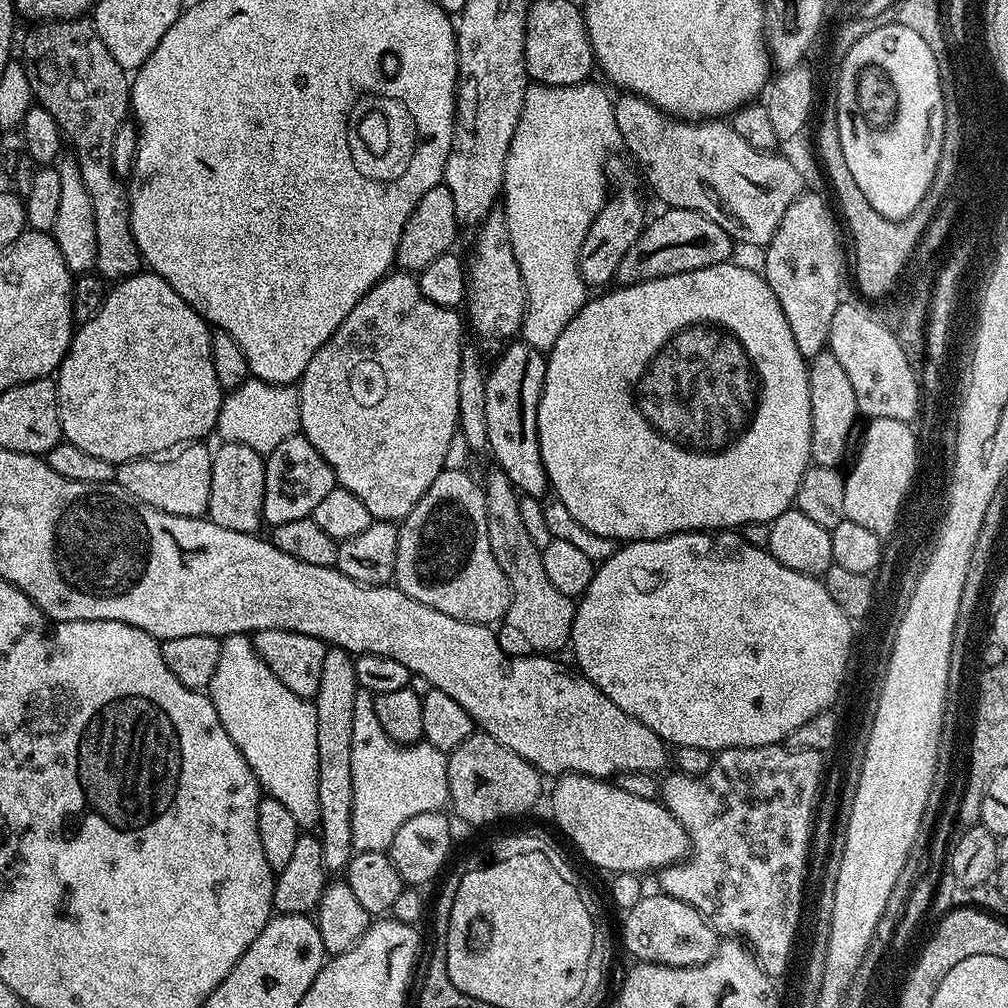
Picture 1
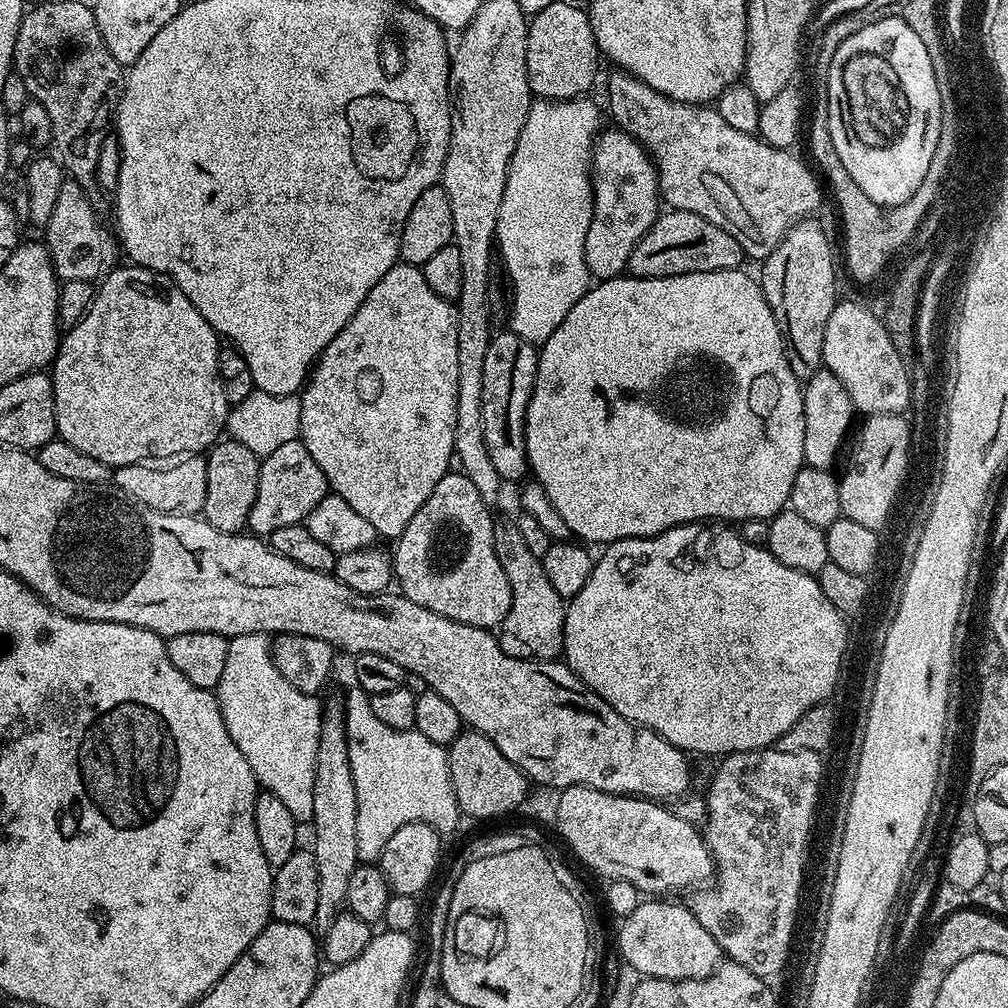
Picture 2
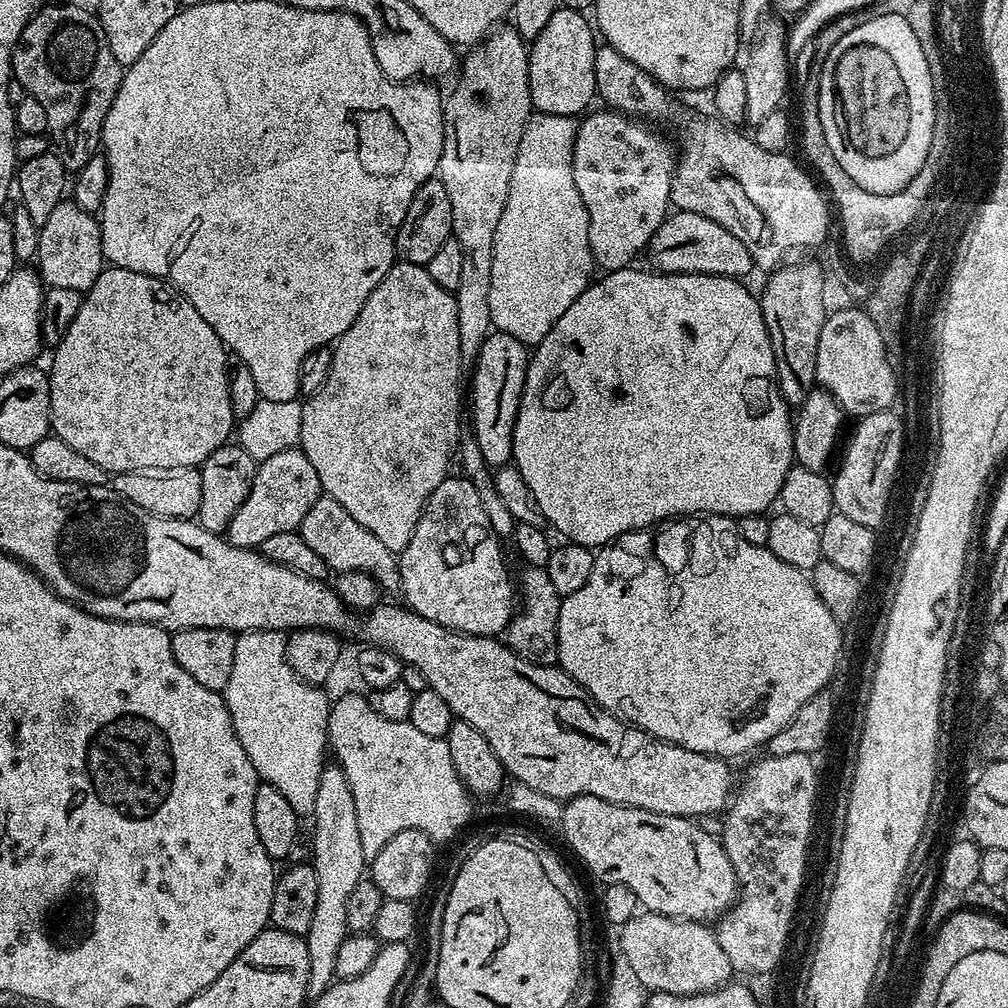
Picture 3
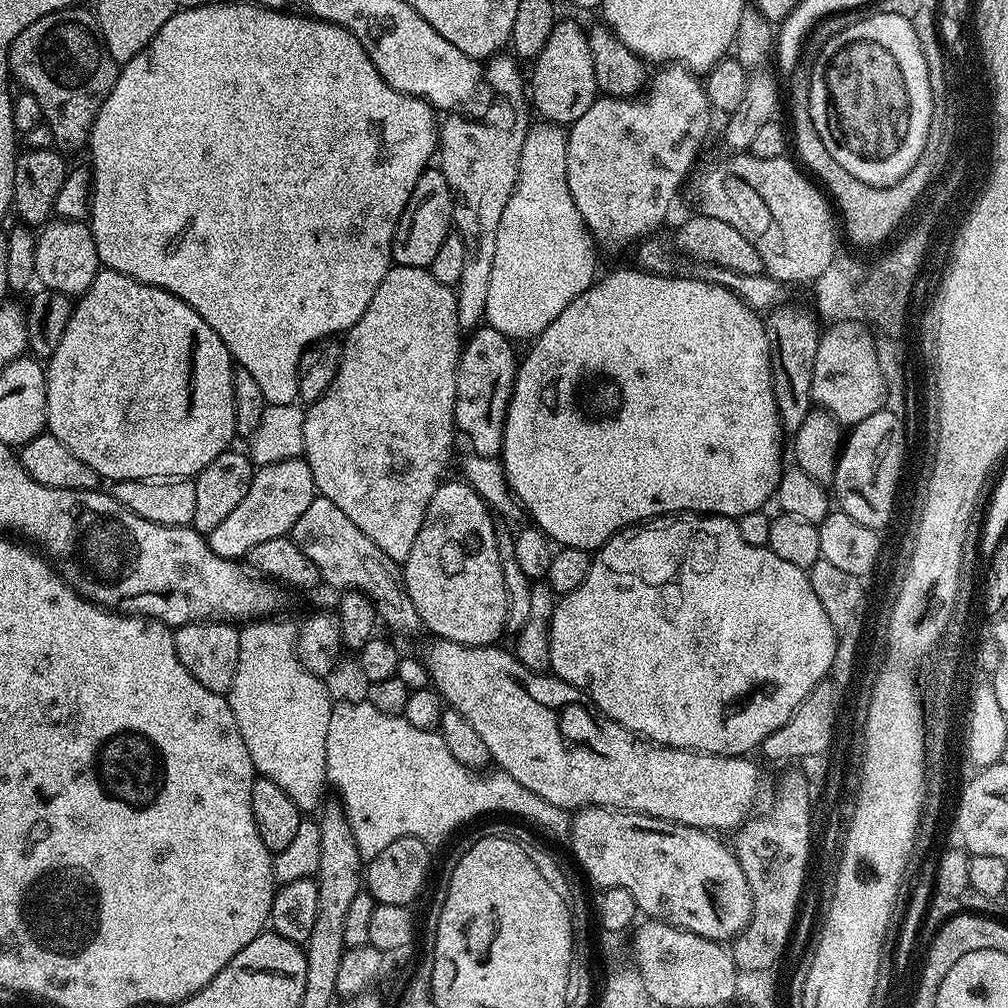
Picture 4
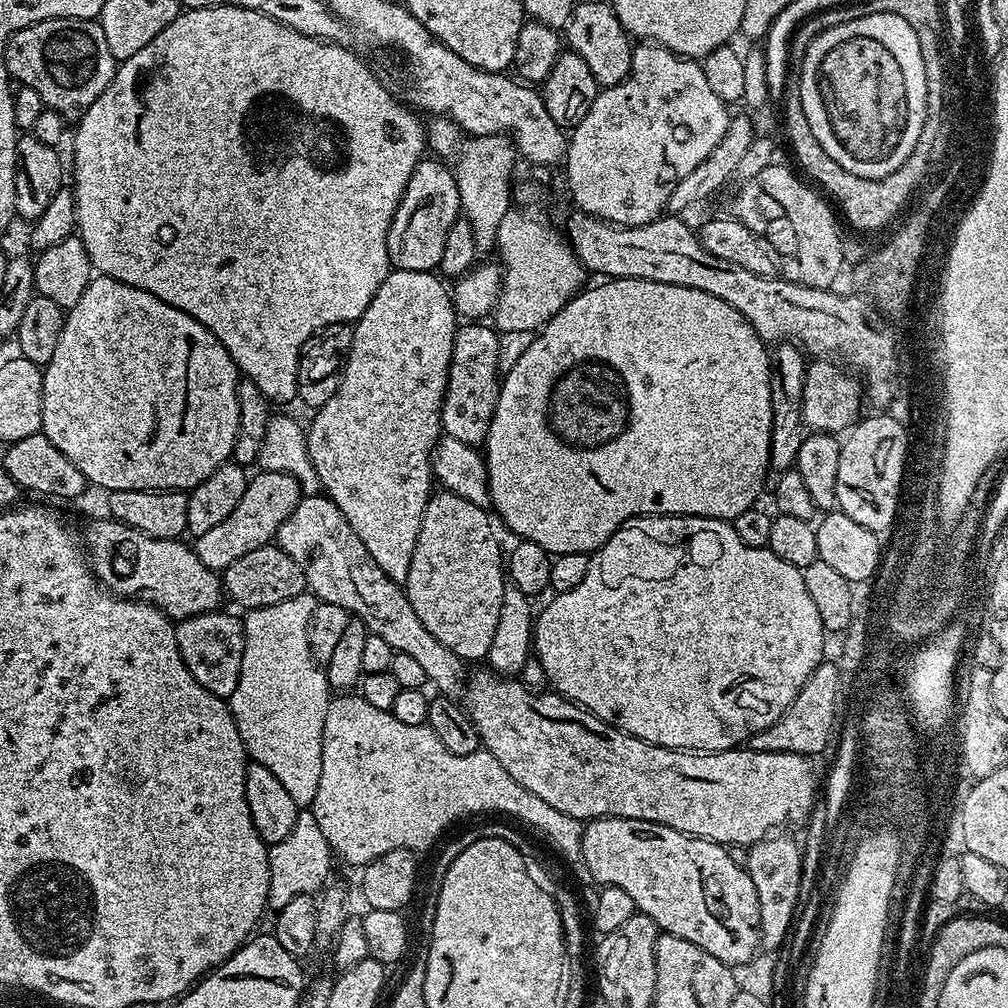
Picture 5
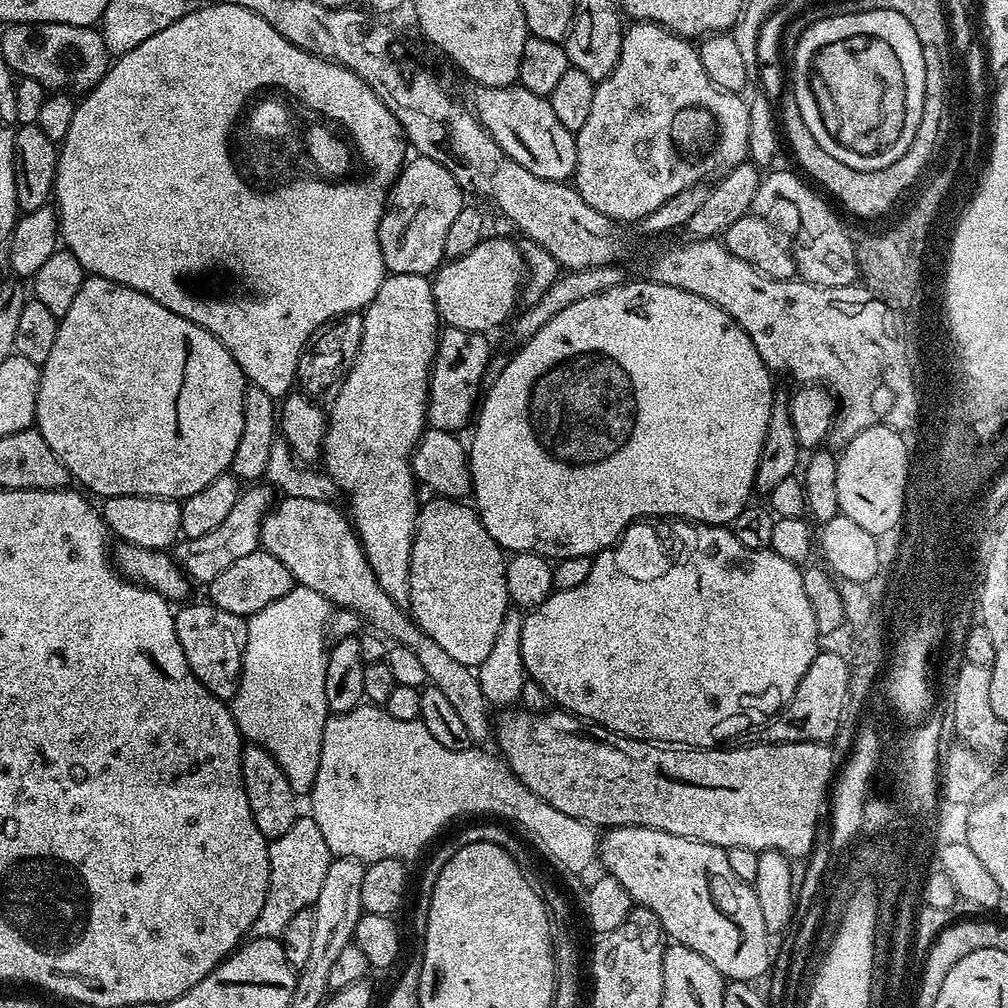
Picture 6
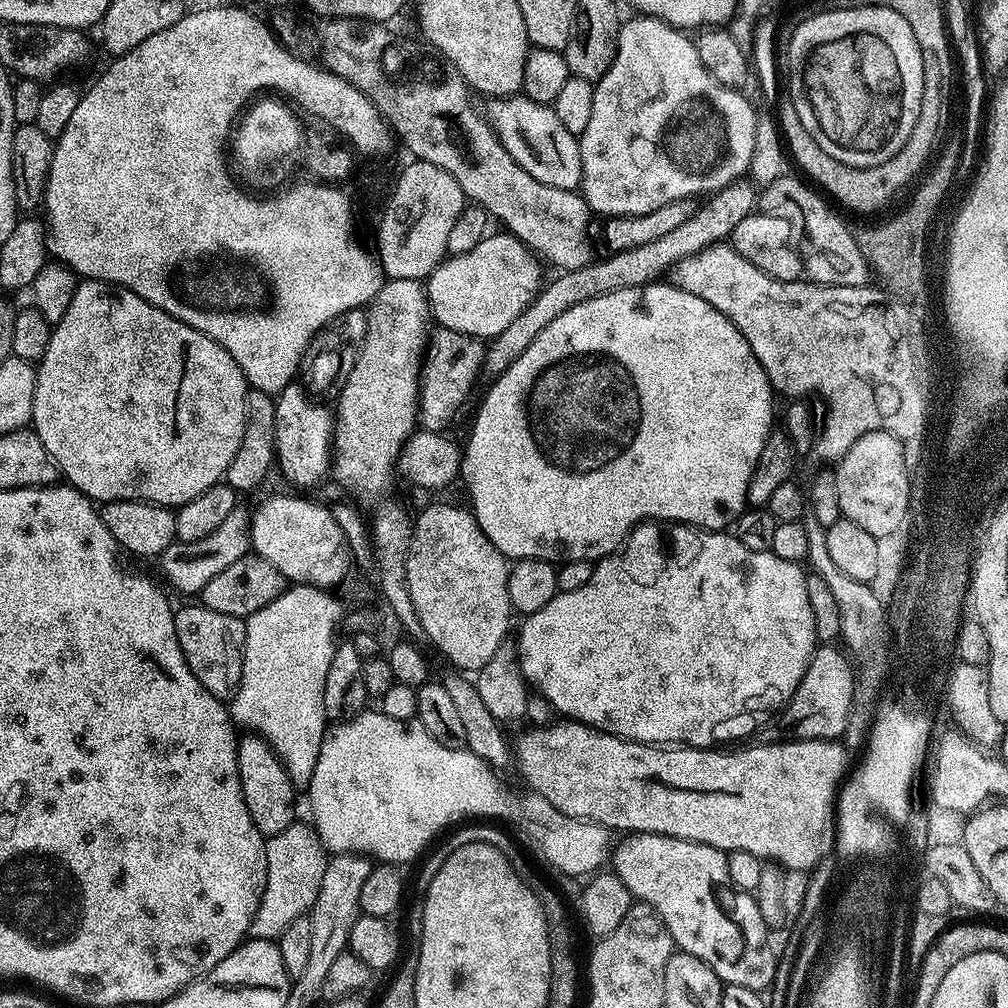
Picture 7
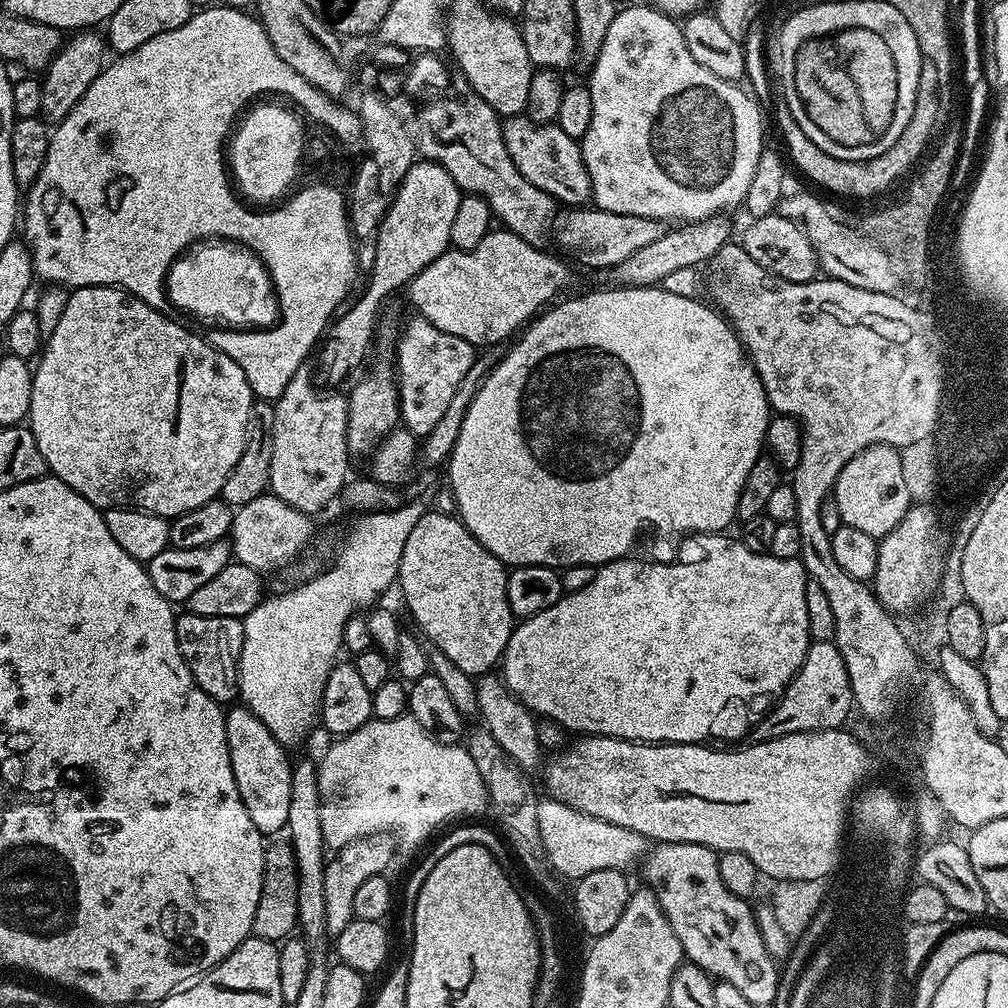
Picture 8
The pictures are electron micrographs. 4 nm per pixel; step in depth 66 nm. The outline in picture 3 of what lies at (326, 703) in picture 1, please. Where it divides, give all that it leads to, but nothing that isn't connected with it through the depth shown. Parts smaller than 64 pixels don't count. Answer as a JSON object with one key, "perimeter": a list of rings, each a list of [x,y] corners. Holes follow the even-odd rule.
{"perimeter":[[[335,762],[325,763],[322,778],[318,778],[318,795],[314,801],[314,810],[310,817],[312,824],[312,857],[310,863],[314,874],[318,874],[318,903],[314,906],[314,918],[310,922],[307,934],[310,950],[310,978],[308,979],[309,997],[315,998],[323,994],[337,979],[336,963],[338,962],[338,946],[348,935],[348,919],[346,909],[354,886],[366,876],[366,857],[362,854],[362,837],[358,834],[358,814],[354,810],[354,794],[350,791],[350,782],[346,782],[346,774]]]}

